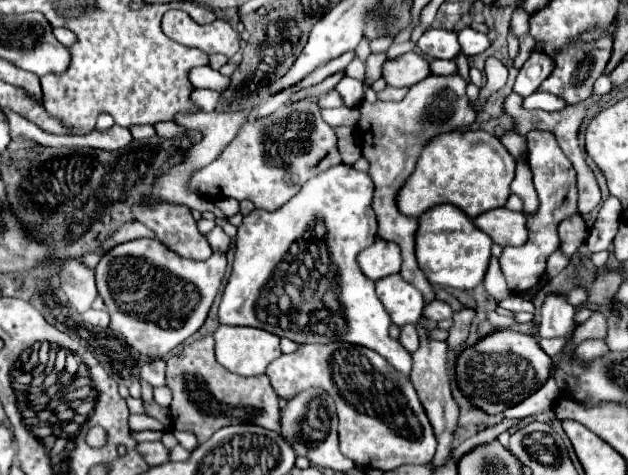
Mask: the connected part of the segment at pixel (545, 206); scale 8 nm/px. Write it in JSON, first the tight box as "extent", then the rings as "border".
{"extent":[500,130,576,292],"border":[[[532,130],[528,138],[528,166],[534,174],[534,188],[540,198],[540,208],[534,216],[528,216],[528,242],[520,248],[504,248],[500,266],[512,292],[526,292],[536,286],[546,270],[546,258],[558,248],[558,224],[566,216],[576,214],[576,172],[572,162],[562,154],[554,134]]]}

